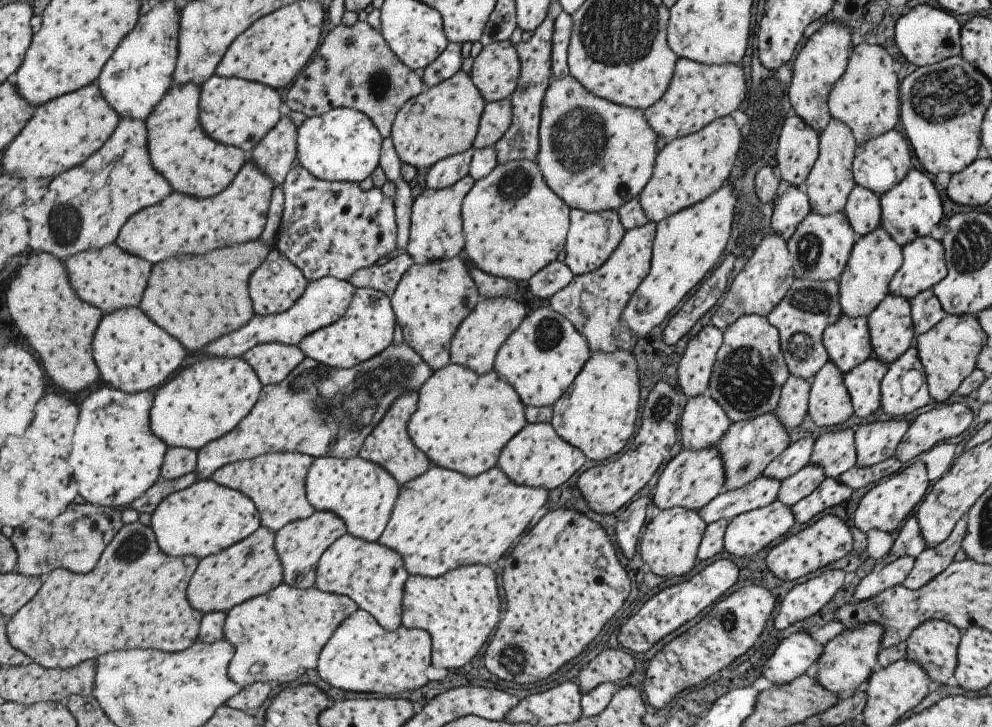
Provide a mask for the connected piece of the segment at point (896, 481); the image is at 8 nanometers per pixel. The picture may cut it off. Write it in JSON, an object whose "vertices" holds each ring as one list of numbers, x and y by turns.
{"vertices":[[922,461,914,462,908,468,902,468,888,480,884,480,882,484,876,484,864,494,855,511,855,526,863,533,872,529,887,533,894,532,900,526,900,522,914,510,914,506,922,502,924,494,928,492,928,486,930,486,930,479]]}

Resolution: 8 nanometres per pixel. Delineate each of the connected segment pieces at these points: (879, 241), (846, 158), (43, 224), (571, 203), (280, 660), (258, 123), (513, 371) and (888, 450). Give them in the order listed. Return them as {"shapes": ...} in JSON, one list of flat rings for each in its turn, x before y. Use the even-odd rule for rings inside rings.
{"shapes":[[[880,225,876,230,857,236,847,268,839,276,839,303,849,317,867,317,889,293,892,277,903,263,902,247]],[[832,119,828,126,819,133,819,155,805,180,808,186,807,195,811,204,811,212,826,216,845,209,848,195,856,186,852,167,858,145,852,129,836,119]],[[124,117,98,152,50,182,42,202,24,212,36,226,30,228,34,252,49,252,65,262,80,251,108,246,132,214,170,194,170,184,151,162,147,134,145,121]],[[572,75,554,78,541,106,537,165,546,184,571,209,595,213,614,209,636,198,648,184,657,159,659,136,648,124,642,109,622,106,593,95]],[[282,583,277,586,274,590,267,592,263,595,255,596,254,598,244,601,242,604,236,605,227,612,227,617,225,618,224,628,223,628,223,638,229,640,235,648,234,656,228,665,228,676,236,683,241,686,241,688,247,687,248,685,254,684,255,682,269,682,273,685,283,683,290,684,292,680,300,678,308,668,316,669,316,662,318,662,319,654,324,645,328,642,328,639,334,634,336,628,339,624,347,619,351,614,356,612,359,606,346,595,338,595,336,593,321,591,318,587,310,587,307,589,296,588,294,585,289,585]],[[212,75,201,86,199,119,204,132,216,142,241,148,248,160,254,147,284,115,284,103,275,88,239,79]],[[550,306,542,307,528,313,520,326,499,346,493,370,516,389,526,407,552,407,574,382,591,353,586,337,565,316]],[[908,420,860,424,854,429,857,466,871,467,895,456,900,441,908,432]]]}

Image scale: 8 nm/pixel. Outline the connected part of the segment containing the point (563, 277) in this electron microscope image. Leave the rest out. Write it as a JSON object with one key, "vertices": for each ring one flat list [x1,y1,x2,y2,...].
{"vertices":[[552,261,532,276,529,280,530,290,534,296,542,300,549,299,568,286,572,282,573,275,565,262]]}

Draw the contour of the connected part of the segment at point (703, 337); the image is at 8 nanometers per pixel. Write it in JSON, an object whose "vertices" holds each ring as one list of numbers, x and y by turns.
{"vertices":[[706,326,688,343,677,370,682,393,694,398,707,393,723,331]]}

